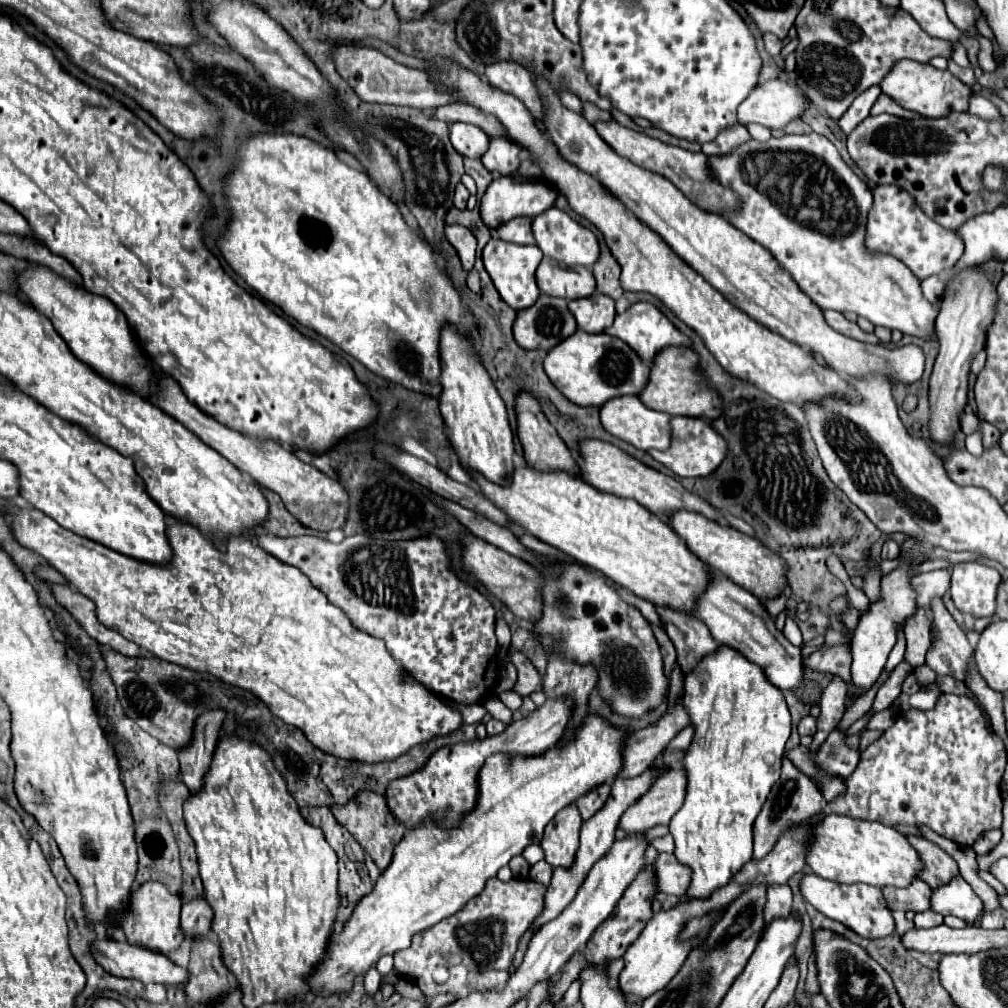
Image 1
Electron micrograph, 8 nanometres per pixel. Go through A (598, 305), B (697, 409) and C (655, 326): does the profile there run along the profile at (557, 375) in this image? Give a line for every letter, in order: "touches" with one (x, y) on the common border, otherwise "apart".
A: touches (590, 333)
B: touches (647, 380)
C: touches (629, 346)

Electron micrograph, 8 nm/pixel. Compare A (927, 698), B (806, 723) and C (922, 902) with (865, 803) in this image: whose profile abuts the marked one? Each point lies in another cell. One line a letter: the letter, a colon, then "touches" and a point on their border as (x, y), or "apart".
A: touches (922, 709)
B: apart
C: apart

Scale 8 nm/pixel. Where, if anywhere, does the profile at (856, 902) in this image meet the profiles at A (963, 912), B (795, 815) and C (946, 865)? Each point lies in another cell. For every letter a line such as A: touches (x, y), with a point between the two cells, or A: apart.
A: apart
B: apart
C: apart

